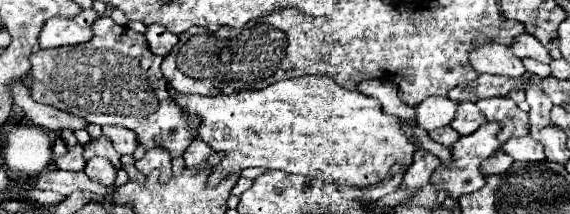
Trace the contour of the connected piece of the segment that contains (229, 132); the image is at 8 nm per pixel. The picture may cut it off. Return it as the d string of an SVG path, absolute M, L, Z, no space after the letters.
M300 76L270 84L264 90L246 90L232 96L188 96L174 92L174 100L186 108L188 114L202 116L202 126L196 138L210 144L212 150L224 150L224 160L212 168L208 182L220 184L230 174L242 172L250 166L262 166L266 170L282 170L286 174L302 174L308 178L320 178L324 182L340 186L372 186L390 178L390 168L400 164L404 170L412 164L416 146L402 132L402 124L396 116L382 112L376 98L364 96L358 90L346 90L328 76Z

